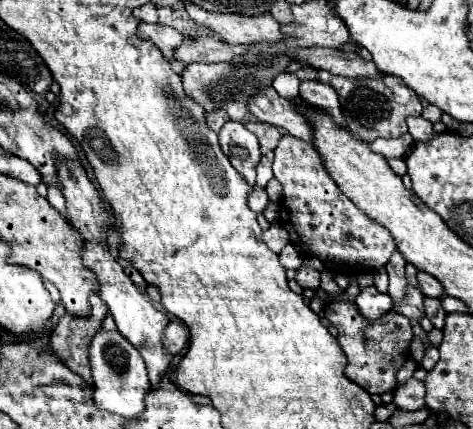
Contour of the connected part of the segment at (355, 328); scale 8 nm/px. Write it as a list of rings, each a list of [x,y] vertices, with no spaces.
[[[330,301],[324,307],[324,317],[338,329],[336,339],[348,357],[346,377],[358,383],[368,393],[382,395],[386,391],[394,391],[398,385],[396,373],[404,365],[404,361],[410,357],[408,347],[414,337],[408,317],[388,311],[388,315],[380,319],[380,323],[364,323],[364,317],[360,315],[360,311],[356,311],[356,303],[352,301]]]

